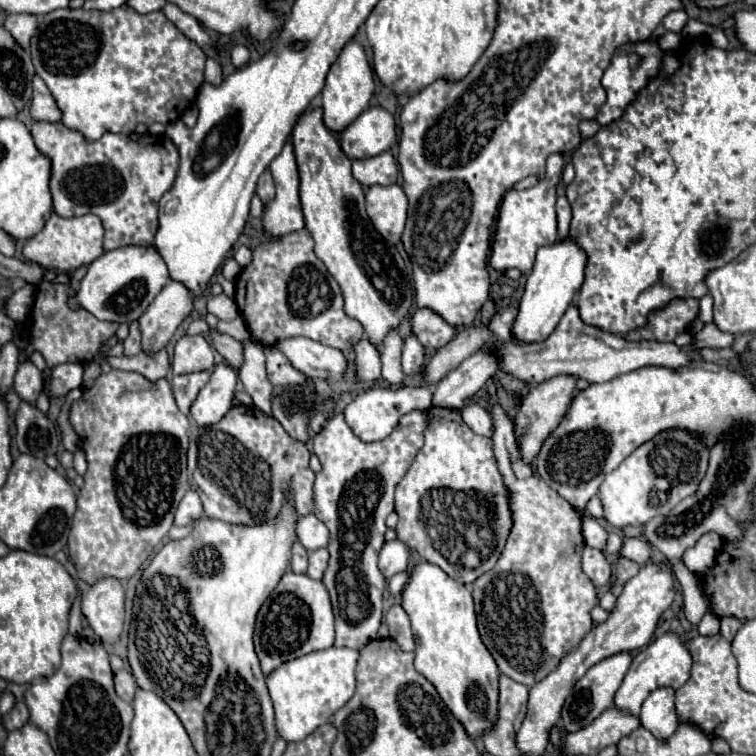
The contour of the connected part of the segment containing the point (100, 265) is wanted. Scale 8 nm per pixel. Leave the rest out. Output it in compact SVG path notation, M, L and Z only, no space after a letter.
M154 245L120 247L116 251L104 253L94 263L90 263L86 277L80 281L78 293L70 297L70 307L84 307L102 321L130 323L148 309L148 305L162 291L168 279L170 275L166 263Z

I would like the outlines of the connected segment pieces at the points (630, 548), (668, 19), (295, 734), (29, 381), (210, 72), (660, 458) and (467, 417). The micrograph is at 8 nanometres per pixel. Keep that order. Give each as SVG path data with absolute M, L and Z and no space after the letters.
M632 537L632 539L624 539L622 549L620 549L620 557L632 559L638 565L646 565L652 561L652 545L642 539L642 537Z
M670 11L664 19L662 19L662 27L666 29L666 31L674 31L674 33L680 33L682 31L682 27L684 27L684 23L686 23L686 19L688 19L688 15L684 13L684 11Z
M330 647L324 651L314 651L308 655L302 655L300 659L294 659L292 663L284 663L284 667L278 667L272 675L268 675L268 691L276 709L276 729L278 735L286 741L302 741L308 737L316 727L330 723L332 715L354 695L356 691L356 661L358 661L358 651L354 649L338 649Z
M26 359L18 365L18 371L14 375L14 389L24 401L32 405L36 403L36 397L42 391L42 373L36 369L32 361Z
M212 57L206 59L206 81L214 83L214 85L222 83L222 69L220 69L218 61L212 59Z
M664 431L656 439L640 445L612 473L606 475L598 489L604 517L614 527L646 525L656 515L666 515L684 497L694 495L708 467L708 449L700 447L688 431Z
M472 401L460 411L460 415L462 415L464 423L468 427L472 427L472 431L476 431L478 435L484 435L484 437L492 437L492 419L484 407L480 407L478 403Z

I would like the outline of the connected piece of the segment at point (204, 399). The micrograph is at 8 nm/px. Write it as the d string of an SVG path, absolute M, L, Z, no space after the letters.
M222 361L214 367L210 381L198 393L190 409L190 417L196 421L196 425L218 423L228 413L228 409L232 407L230 395L234 397L236 383L238 383L238 375L228 363Z

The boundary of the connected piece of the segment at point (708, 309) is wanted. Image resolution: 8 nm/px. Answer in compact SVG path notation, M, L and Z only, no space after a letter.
M704 295L700 299L700 315L698 315L698 319L704 321L704 323L712 321L712 297L710 295Z

